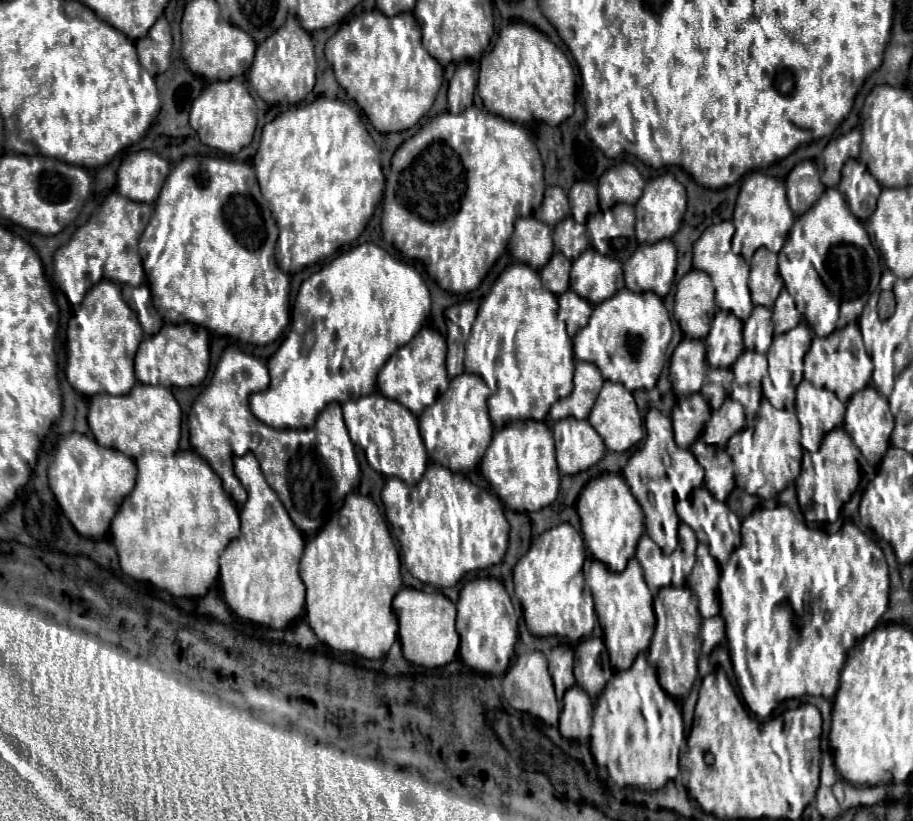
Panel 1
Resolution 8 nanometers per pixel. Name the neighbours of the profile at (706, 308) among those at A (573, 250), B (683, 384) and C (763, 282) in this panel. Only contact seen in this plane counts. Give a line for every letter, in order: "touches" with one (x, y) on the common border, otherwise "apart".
A: apart
B: touches (693, 338)
C: apart

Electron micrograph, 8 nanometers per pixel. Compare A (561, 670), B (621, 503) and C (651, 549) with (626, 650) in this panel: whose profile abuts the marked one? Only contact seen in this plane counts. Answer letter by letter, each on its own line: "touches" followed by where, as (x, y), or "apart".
A: apart
B: touches (610, 569)
C: touches (643, 575)

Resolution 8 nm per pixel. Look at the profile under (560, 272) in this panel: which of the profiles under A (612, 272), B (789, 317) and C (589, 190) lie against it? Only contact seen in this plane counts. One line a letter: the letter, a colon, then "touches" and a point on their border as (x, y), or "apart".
A: touches (569, 274)
B: apart
C: apart

